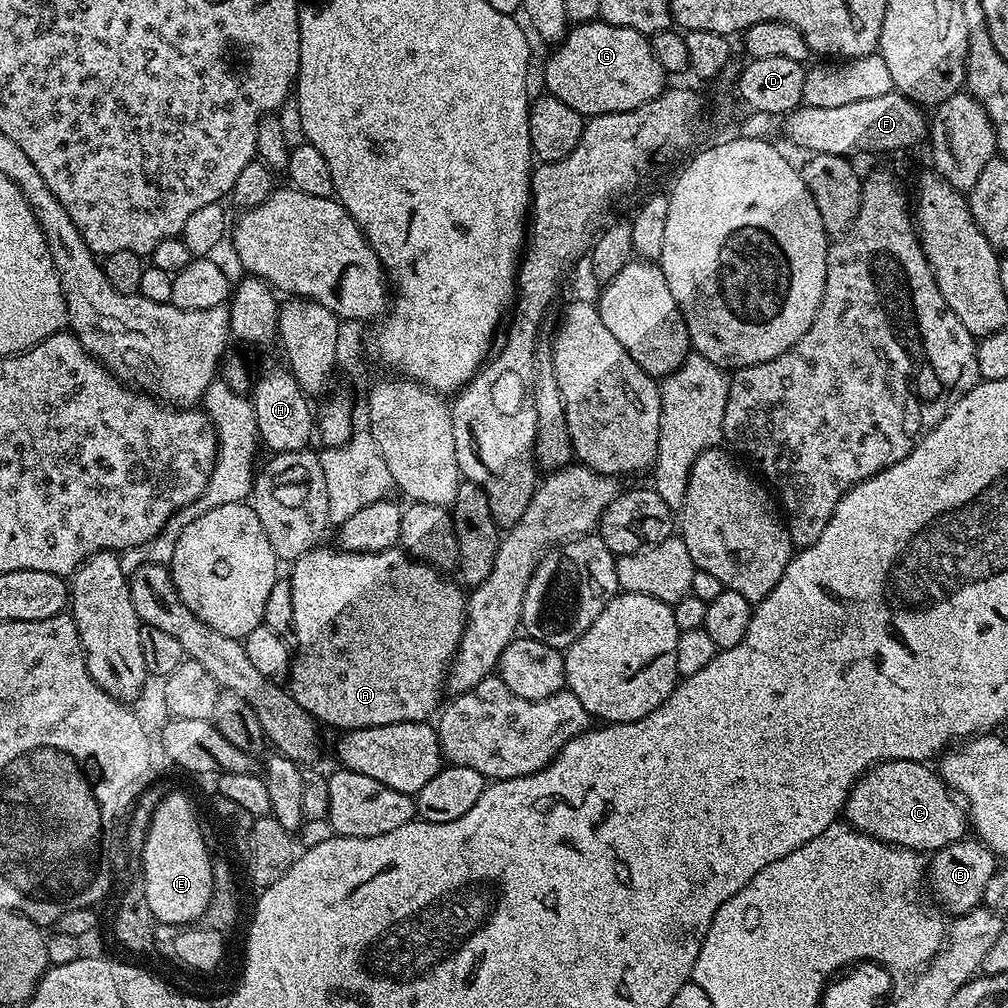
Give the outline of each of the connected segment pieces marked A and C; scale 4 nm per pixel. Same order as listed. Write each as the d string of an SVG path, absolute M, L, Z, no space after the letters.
M317 546L302 554L291 565L292 593L294 594L294 622L292 632L296 636L294 640L294 659L290 669L290 691L292 697L321 725L329 724L339 730L351 730L353 728L373 728L374 726L386 726L394 722L418 722L427 721L432 711L435 713L441 707L440 691L446 688L448 668L452 665L452 659L456 657L456 651L460 645L460 639L464 633L466 623L466 592L455 579L447 580L441 569L425 564L423 560L415 559L399 547L387 548L385 552L345 552L339 547L324 548Z
M888 760L869 768L848 795L843 819L856 831L875 840L921 854L937 852L965 839L970 825L961 801L940 779L939 771L931 772L928 767L918 760Z

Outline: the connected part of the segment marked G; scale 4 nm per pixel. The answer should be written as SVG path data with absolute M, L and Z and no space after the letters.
M597 18L590 24L577 24L569 27L568 35L560 41L558 47L548 56L544 64L544 84L547 95L557 96L570 110L578 110L585 118L614 114L634 110L654 98L658 98L666 90L666 73L663 66L654 58L649 37L638 30L626 30L622 26L610 26Z

